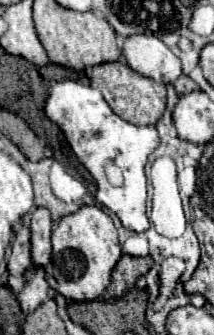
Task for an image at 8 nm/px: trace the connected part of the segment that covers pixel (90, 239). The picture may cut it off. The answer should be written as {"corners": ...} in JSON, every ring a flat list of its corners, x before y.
{"corners":[[82,205,76,213,64,215,52,231,52,261,44,267,46,281,66,299,98,299,110,283,110,273,120,255,122,251,112,219,96,205]]}

